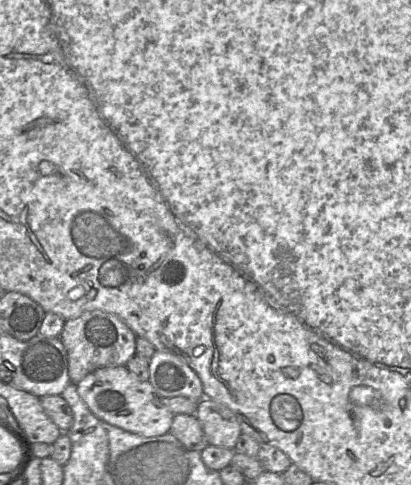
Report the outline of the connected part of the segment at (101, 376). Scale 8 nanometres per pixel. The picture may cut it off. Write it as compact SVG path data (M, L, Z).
M127 366L99 368L85 376L78 384L80 398L100 420L143 436L155 437L171 431L174 414L149 381L139 380Z

